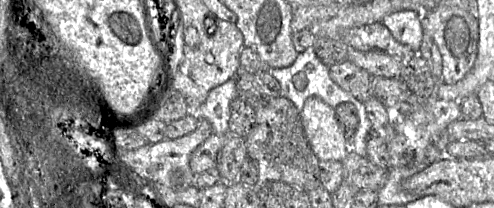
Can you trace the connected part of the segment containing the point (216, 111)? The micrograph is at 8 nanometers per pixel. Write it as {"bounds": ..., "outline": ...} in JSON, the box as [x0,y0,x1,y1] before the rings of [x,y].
{"bounds":[190,78,237,136],"outline":[[[231,78],[210,90],[206,100],[190,113],[196,113],[201,119],[207,120],[212,127],[213,134],[227,136],[229,106],[235,97],[237,97],[236,80]]]}

